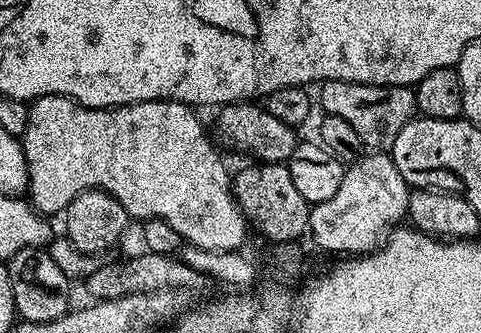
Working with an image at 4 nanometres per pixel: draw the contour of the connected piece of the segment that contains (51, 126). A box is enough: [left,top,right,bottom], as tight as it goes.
[21,94,247,252]

